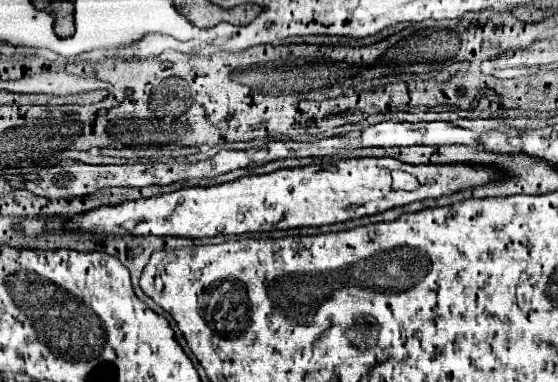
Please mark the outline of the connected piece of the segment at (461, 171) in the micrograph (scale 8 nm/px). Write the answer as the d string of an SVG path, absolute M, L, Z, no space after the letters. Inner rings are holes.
M359 158L359 160L341 160L335 164L309 164L301 168L279 168L269 174L259 176L243 176L233 182L207 186L207 188L179 188L169 194L159 194L151 198L139 198L139 200L127 200L115 206L99 206L89 212L77 214L73 218L63 216L25 216L19 220L17 228L33 238L43 238L47 234L65 236L65 234L77 234L77 236L183 236L183 238L209 238L209 236L221 236L221 234L249 234L249 232L271 232L271 230L291 230L301 226L325 226L325 224L337 224L347 222L363 216L381 214L385 210L405 206L411 202L423 202L429 198L441 198L451 196L455 192L461 192L465 188L477 188L491 182L505 180L507 174L501 172L495 166L483 166L483 164L405 164L395 158ZM393 170L409 172L419 180L417 190L395 190L393 188Z

